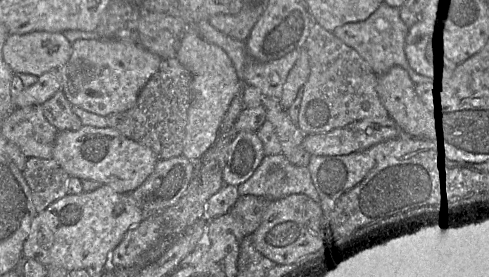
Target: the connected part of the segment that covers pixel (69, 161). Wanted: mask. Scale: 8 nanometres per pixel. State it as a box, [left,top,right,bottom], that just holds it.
[52,125,159,193]

